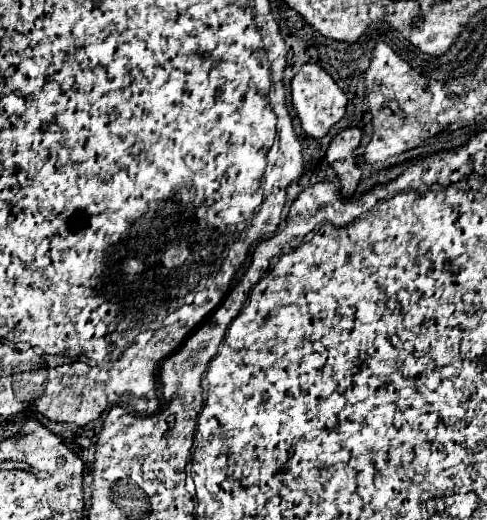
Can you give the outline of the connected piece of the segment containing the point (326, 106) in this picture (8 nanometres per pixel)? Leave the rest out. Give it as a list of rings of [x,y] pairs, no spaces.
[[[305,63],[299,69],[299,73],[291,79],[291,101],[293,101],[293,107],[297,111],[303,131],[311,137],[323,137],[329,131],[329,127],[333,127],[343,117],[345,105],[347,105],[347,97],[331,79],[331,75],[327,75],[315,63]]]

